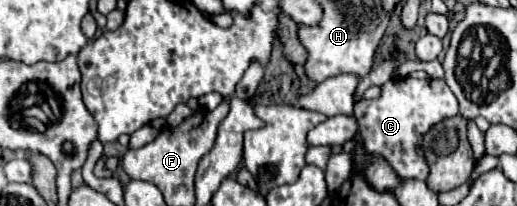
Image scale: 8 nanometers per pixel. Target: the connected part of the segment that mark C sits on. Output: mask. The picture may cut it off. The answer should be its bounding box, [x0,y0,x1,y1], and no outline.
[355,77,459,181]

